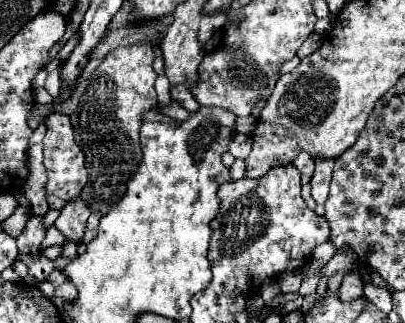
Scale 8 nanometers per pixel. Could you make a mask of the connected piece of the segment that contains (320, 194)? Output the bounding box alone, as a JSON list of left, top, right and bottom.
[312,158,334,204]

